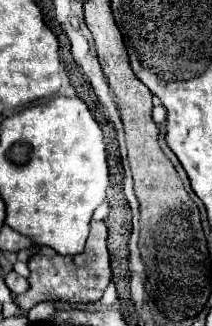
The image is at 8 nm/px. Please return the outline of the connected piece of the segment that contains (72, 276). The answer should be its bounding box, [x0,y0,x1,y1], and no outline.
[18,222,112,310]

